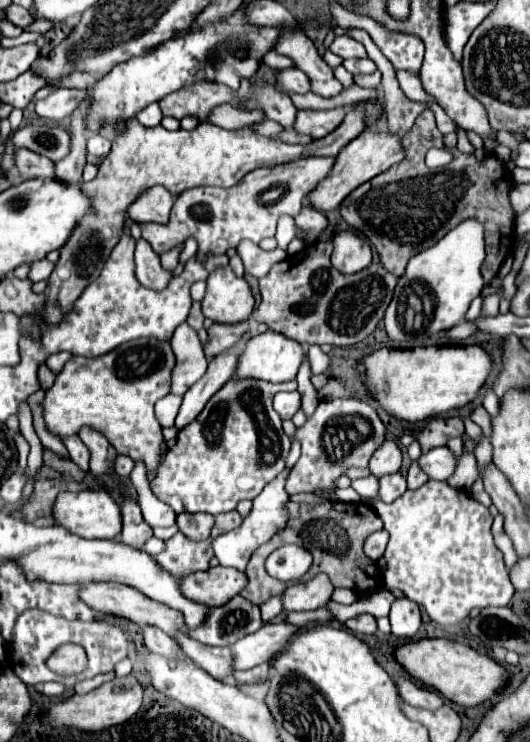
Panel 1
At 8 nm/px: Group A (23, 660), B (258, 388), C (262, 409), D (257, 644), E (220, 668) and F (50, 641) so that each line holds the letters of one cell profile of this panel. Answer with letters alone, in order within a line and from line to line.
A F
B C
D
E

